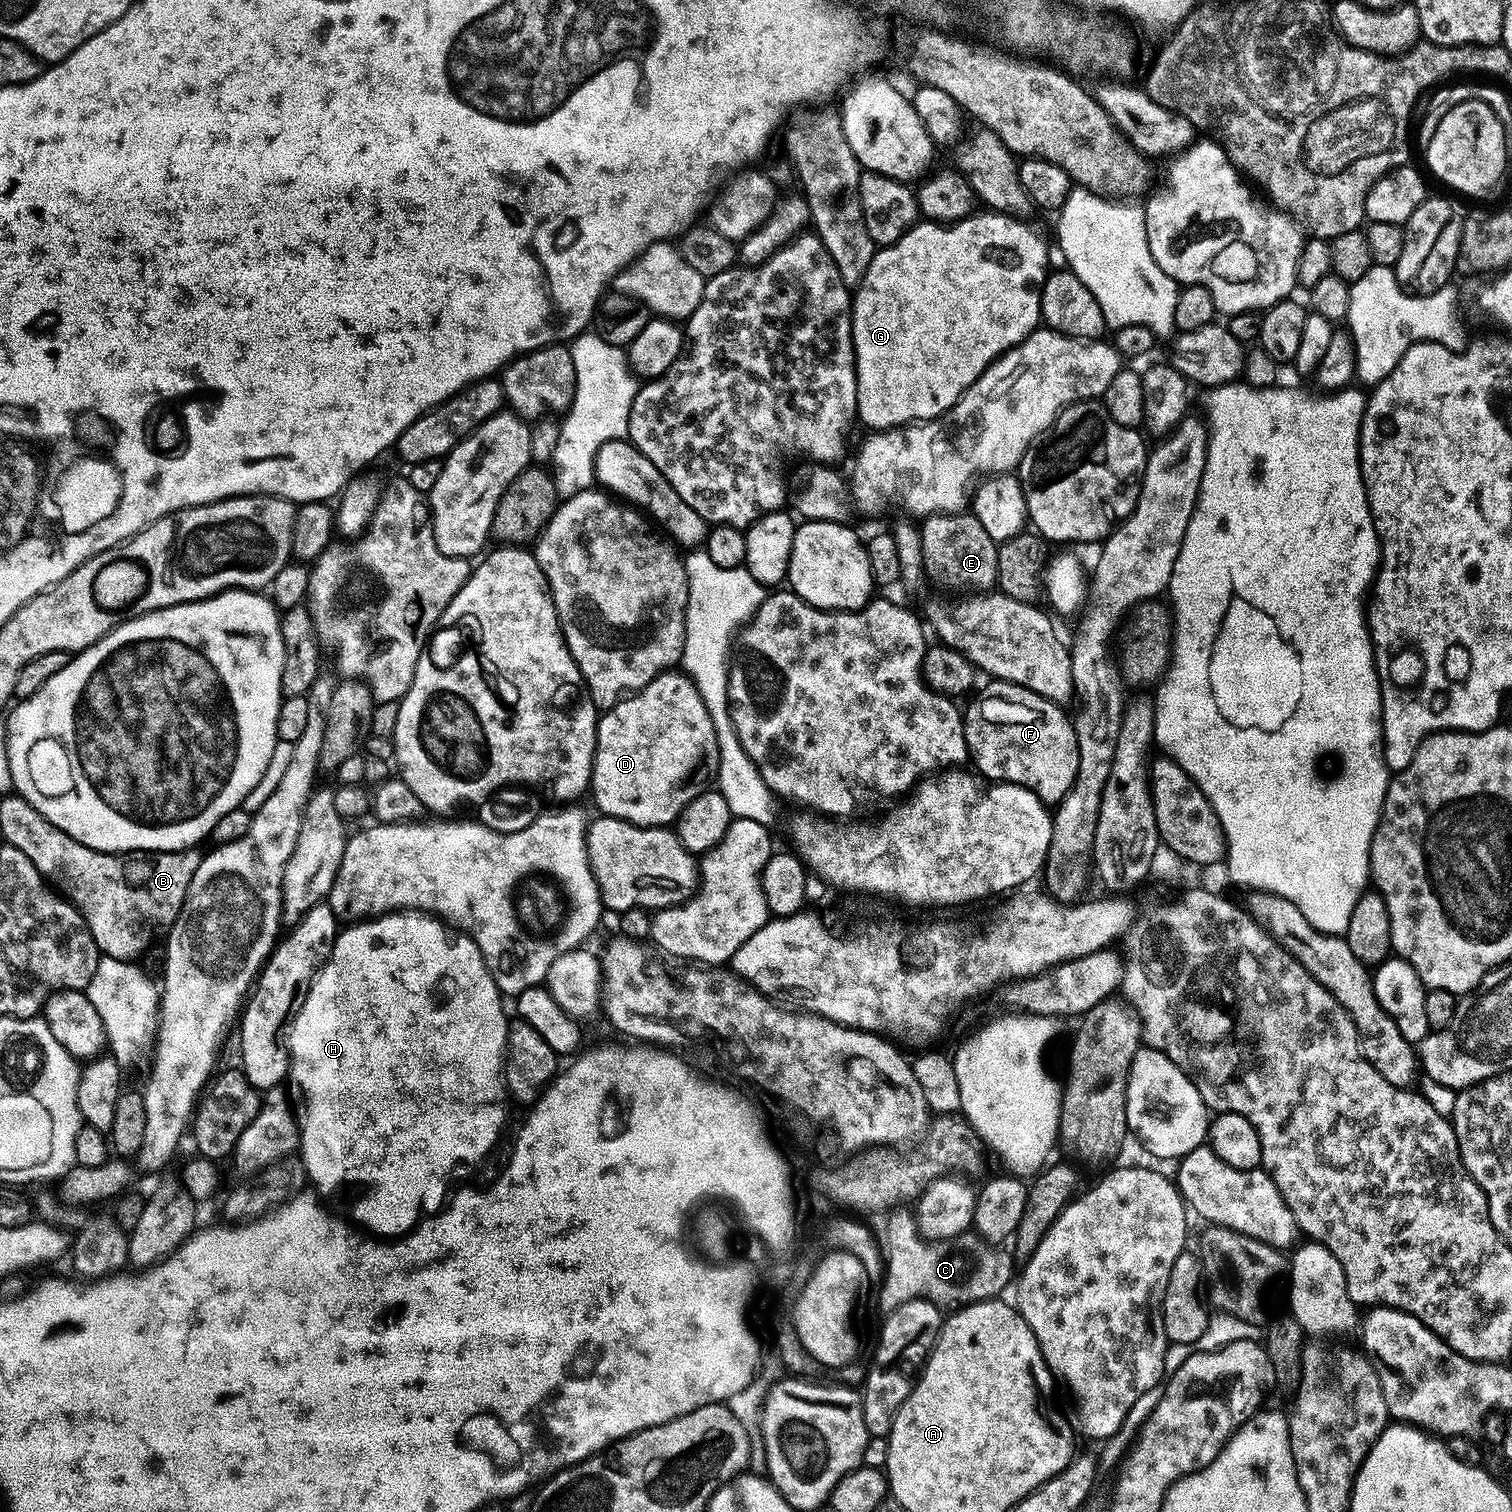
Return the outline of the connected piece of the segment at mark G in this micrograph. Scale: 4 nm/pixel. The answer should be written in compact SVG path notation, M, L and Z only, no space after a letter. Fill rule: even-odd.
M984 210L984 213L973 214L965 220L957 220L951 226L941 226L935 222L920 222L909 230L898 242L881 247L870 262L870 266L866 270L866 274L861 278L860 283L854 289L854 295L850 300L850 323L852 325L852 345L856 348L856 414L859 423L865 424L868 430L883 430L885 428L899 428L905 424L915 424L922 420L935 420L937 416L942 415L946 410L950 410L950 406L954 406L954 402L958 402L958 398L962 393L969 388L973 382L977 380L989 366L994 363L1000 355L1008 352L1012 348L1016 348L1023 342L1024 339L1037 328L1041 327L1042 321L1040 318L1040 287L1044 285L1044 277L1049 271L1048 265L1048 248L1044 245L1044 240L1028 225L1023 219L1014 216L1005 216L1002 212L994 212Z

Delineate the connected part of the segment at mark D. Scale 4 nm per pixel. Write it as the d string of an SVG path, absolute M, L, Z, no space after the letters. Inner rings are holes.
M680 670L661 672L653 680L641 688L639 692L625 695L613 708L607 709L596 722L596 753L592 759L592 782L590 785L590 797L600 807L599 811L606 816L613 816L619 820L625 820L631 824L639 824L641 828L659 828L661 826L675 825L676 819L682 814L682 810L694 798L698 798L713 783L718 766L718 738L714 738L714 722L710 722L710 714L706 710L706 704L698 694L691 679Z

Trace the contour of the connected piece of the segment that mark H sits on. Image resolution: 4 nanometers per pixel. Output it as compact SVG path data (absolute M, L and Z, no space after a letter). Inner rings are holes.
M405 910L352 922L347 927L345 932L343 929L337 935L327 962L312 980L310 990L286 1032L290 1080L300 1087L304 1095L304 1112L302 1108L299 1117L298 1155L304 1160L307 1179L320 1188L332 1188L335 1184L365 1184L368 1193L358 1197L352 1208L352 1216L357 1220L355 1223L373 1237L399 1238L408 1235L425 1214L441 1211L450 1192L448 1183L452 1176L464 1176L471 1168L478 1167L495 1146L500 1127L504 1124L504 1057L508 1047L510 1016L504 1013L500 987L494 982L476 943L445 921L431 914ZM428 996L437 997L439 1002L432 1004Z

